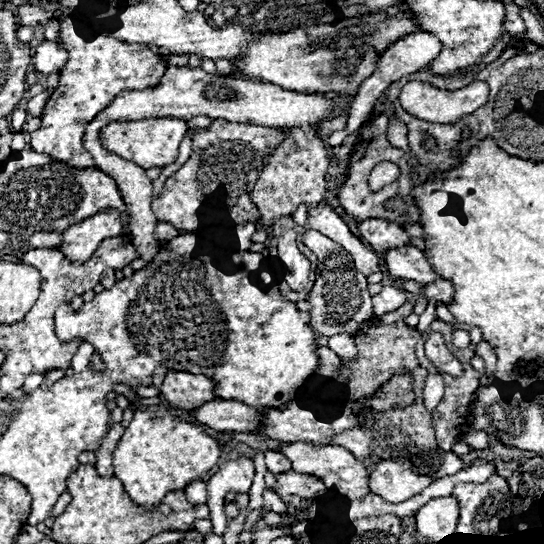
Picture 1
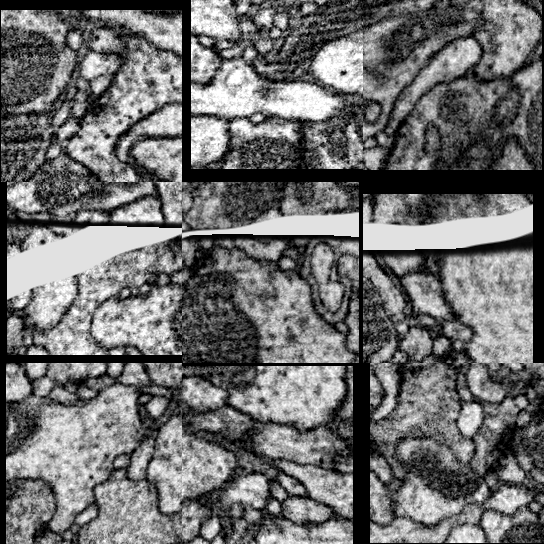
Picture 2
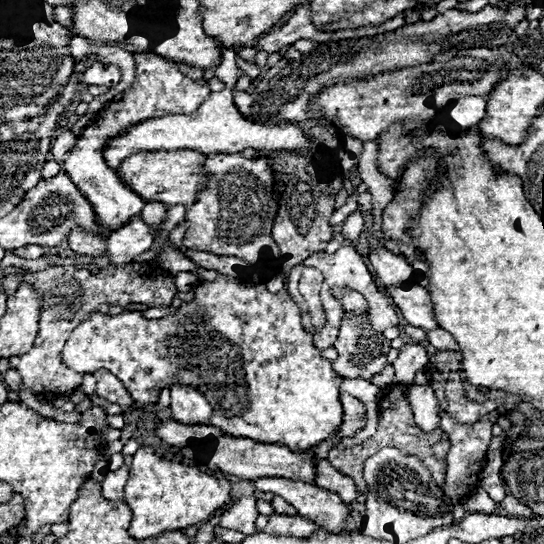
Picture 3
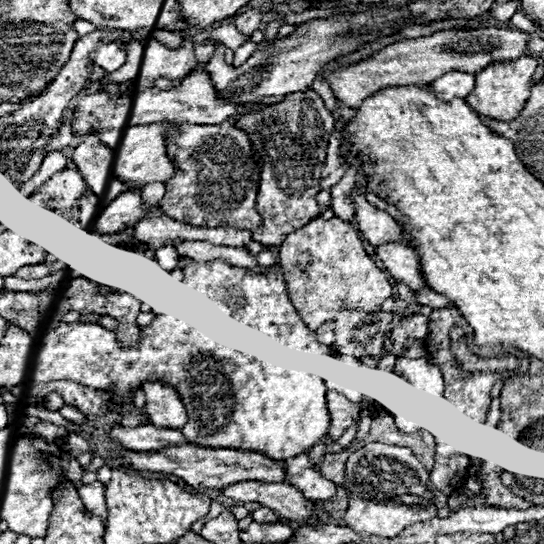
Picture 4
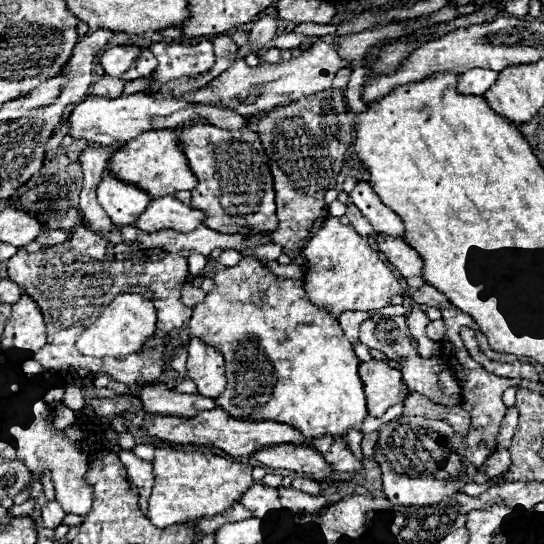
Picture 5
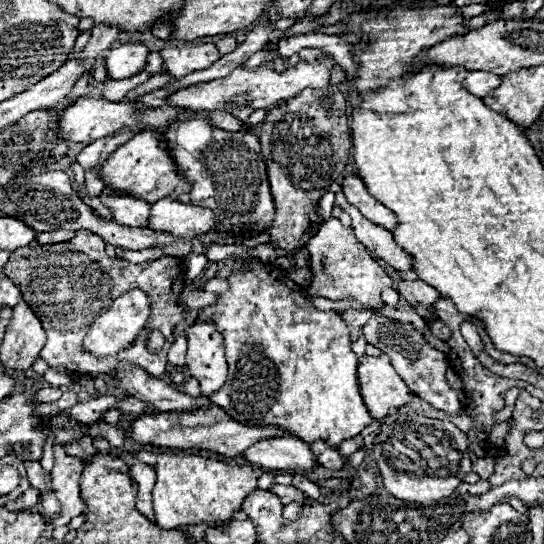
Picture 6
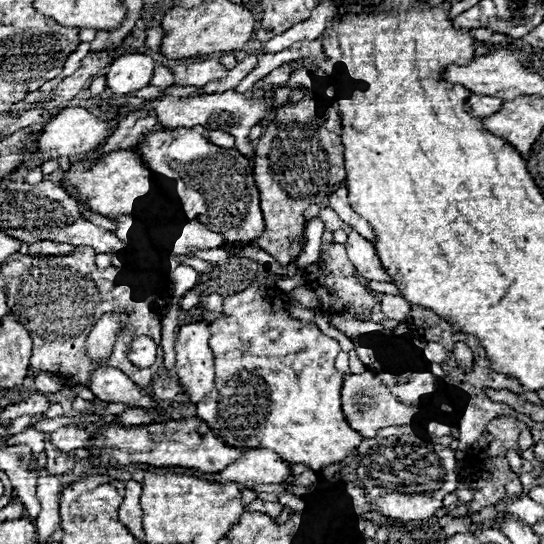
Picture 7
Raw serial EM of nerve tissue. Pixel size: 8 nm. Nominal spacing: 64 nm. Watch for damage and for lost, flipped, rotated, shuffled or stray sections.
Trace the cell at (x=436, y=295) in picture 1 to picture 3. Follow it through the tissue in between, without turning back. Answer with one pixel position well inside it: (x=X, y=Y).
(x=441, y=339)

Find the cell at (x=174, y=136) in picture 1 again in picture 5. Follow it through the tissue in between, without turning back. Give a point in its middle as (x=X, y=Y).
(x=155, y=162)

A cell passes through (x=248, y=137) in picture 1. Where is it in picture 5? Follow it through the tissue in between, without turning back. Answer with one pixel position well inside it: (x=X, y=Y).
(x=235, y=188)

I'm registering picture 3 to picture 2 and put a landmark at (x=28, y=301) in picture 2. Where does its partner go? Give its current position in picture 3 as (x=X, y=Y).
(x=5, y=316)

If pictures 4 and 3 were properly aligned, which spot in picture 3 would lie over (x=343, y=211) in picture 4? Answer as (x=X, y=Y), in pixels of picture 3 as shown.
(x=348, y=242)

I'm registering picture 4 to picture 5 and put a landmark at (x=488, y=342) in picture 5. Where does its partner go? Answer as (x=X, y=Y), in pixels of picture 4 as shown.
(x=476, y=334)

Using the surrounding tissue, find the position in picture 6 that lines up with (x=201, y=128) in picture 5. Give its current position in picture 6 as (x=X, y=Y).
(x=201, y=128)

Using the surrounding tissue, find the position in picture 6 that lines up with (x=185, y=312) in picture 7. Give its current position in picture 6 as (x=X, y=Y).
(x=195, y=298)

